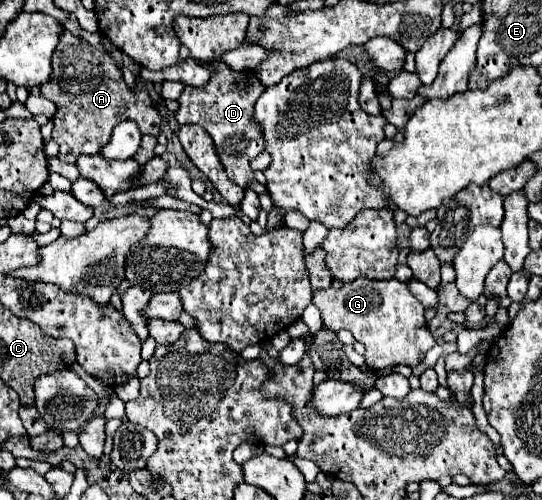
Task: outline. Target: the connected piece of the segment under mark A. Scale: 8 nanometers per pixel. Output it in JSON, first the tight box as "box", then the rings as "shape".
{"box":[40,31,160,163],"shape":[[[64,31],[52,57],[52,69],[52,79],[40,85],[40,91],[58,107],[52,119],[52,139],[60,145],[60,161],[76,163],[78,155],[98,153],[108,143],[112,129],[124,119],[136,121],[144,135],[158,137],[160,115],[154,109],[148,91],[140,87],[136,87],[136,91],[128,89],[122,79],[122,71],[118,71],[106,51],[100,51],[70,31]]]}

